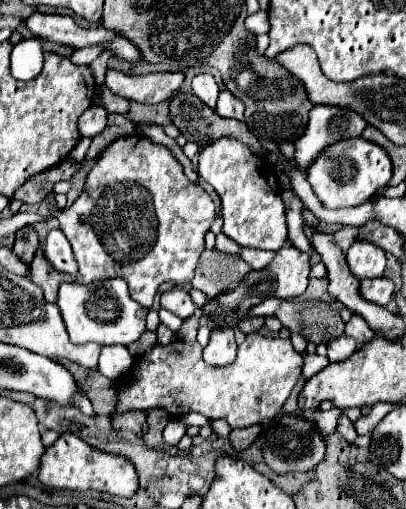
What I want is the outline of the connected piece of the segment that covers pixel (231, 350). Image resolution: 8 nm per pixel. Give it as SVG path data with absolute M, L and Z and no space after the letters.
M214 326L210 332L210 342L204 348L204 360L212 366L226 366L236 358L234 328Z

